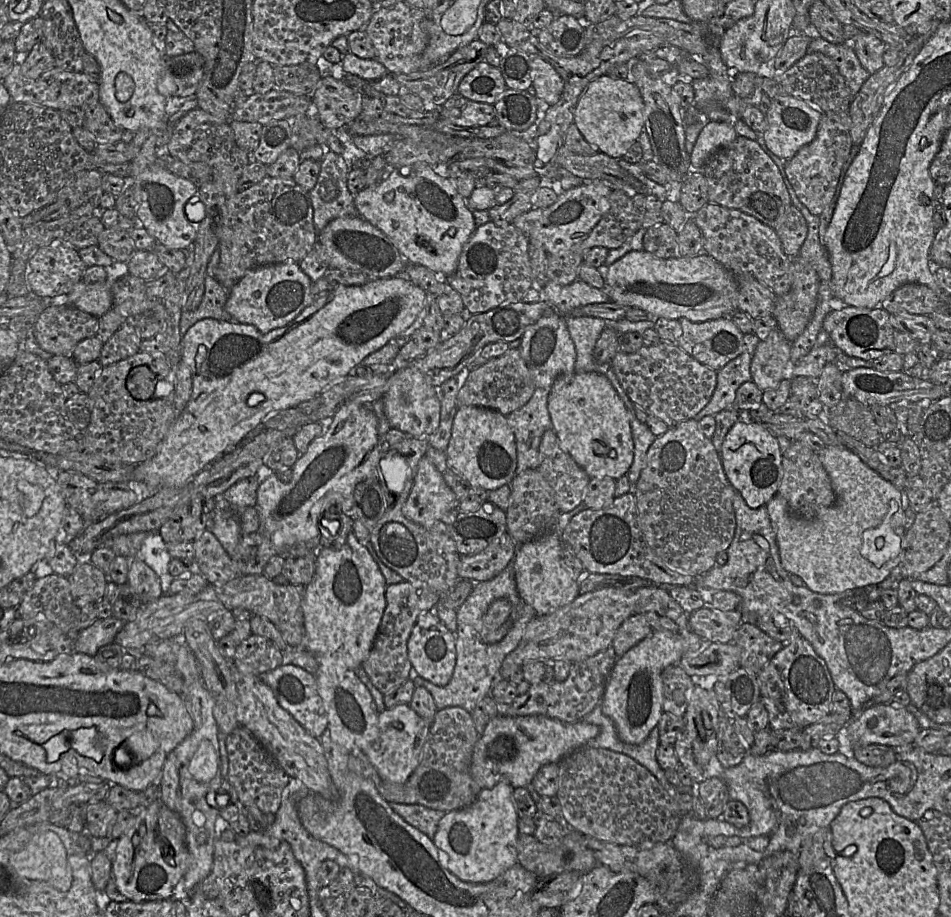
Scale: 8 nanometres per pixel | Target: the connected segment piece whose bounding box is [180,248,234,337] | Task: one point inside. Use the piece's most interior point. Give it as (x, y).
(215, 296)

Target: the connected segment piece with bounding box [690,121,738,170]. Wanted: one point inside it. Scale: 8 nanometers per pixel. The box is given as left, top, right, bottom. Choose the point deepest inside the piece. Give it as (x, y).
(716, 134)

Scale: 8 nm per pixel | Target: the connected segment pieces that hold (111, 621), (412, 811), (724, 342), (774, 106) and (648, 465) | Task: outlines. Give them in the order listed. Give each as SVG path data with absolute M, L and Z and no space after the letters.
M113 616L97 619L88 628L81 630L74 641L74 651L95 656L98 650L114 642L125 622Z
M389 803L392 810L408 824L433 840L440 820L446 812L434 810L422 805Z
M727 317L703 322L693 322L686 318L678 320L681 326L681 335L676 342L677 345L697 361L715 371L720 370L743 351L744 334Z
M777 95L771 99L770 104L764 117L763 138L767 148L775 156L788 161L814 140L823 113L806 101L791 95Z
M694 418L682 421L677 425L669 427L663 435L657 437L647 452L640 477L633 490L636 498L638 525L650 548L665 564L679 572L690 575L703 575L716 565L717 554L721 551L727 551L734 538L736 516L733 499L735 491L735 488L729 483L725 475L719 453L716 451L712 440L703 434L699 421Z

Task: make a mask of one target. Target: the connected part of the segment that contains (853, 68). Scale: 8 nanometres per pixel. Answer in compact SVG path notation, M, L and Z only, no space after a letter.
M813 34L808 53L821 53L830 58L845 79L853 97L871 75L862 67L853 48L847 43L830 43L818 34Z

